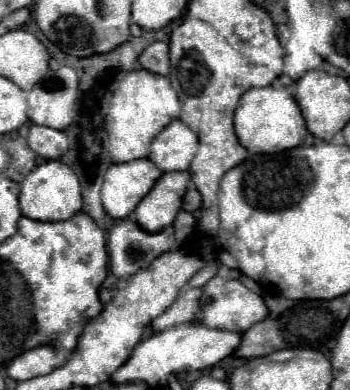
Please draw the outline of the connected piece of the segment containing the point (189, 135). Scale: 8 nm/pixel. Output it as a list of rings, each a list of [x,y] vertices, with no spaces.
[[[174,119],[154,137],[148,159],[164,173],[186,171],[190,167],[196,145],[198,145],[196,133],[180,119]]]

